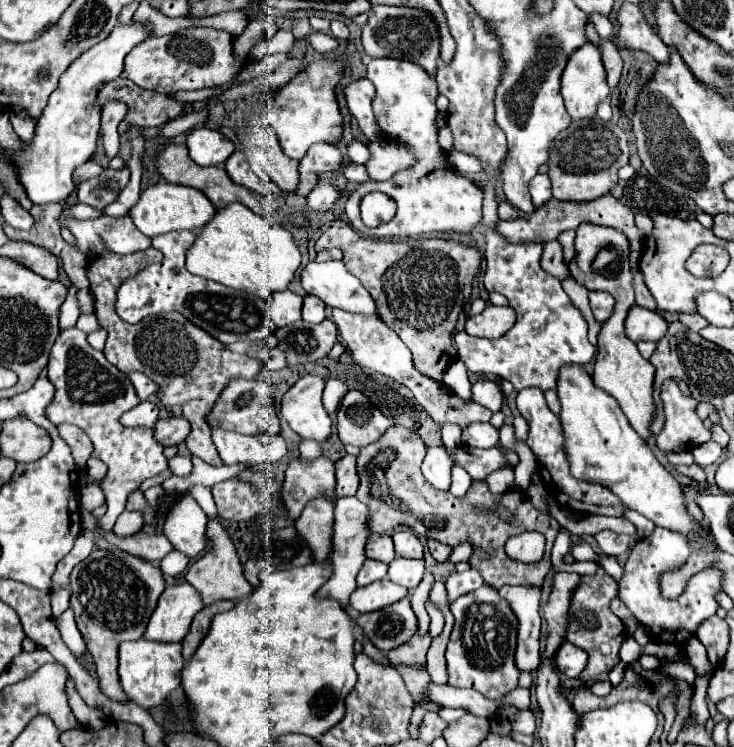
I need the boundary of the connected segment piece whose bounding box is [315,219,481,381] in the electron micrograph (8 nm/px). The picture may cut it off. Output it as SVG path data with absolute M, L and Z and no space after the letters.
M335 219L317 239L315 251L339 247L349 273L359 277L363 287L377 303L377 311L387 327L411 349L413 365L425 377L441 381L443 371L457 359L453 331L463 303L469 295L475 273L479 271L481 251L445 239L385 241L361 237L349 223Z

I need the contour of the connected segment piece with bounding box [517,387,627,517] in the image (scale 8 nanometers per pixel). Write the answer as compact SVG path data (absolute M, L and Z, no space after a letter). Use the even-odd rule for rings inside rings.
M523 389L517 393L517 409L519 413L525 417L527 425L529 425L529 439L527 445L531 447L531 451L537 455L539 461L539 475L541 481L547 489L547 493L563 507L569 511L579 511L585 515L613 515L613 517L625 517L627 507L623 505L623 501L619 501L619 497L615 497L615 493L611 493L607 487L597 485L597 483L589 483L589 481L579 481L571 475L569 469L569 461L565 455L565 435L563 435L563 427L559 423L559 419L547 409L545 397L539 389Z

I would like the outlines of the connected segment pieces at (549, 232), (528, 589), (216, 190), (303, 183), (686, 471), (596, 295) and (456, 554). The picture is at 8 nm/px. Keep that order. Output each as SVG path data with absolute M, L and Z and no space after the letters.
M603 195L595 201L587 201L587 203L569 203L569 201L557 201L551 199L547 201L543 207L535 209L531 215L527 217L517 217L515 221L499 221L497 223L497 231L501 237L505 237L511 243L525 243L525 241L535 241L535 243L545 243L551 239L557 239L559 233L567 231L567 229L577 229L581 223L595 223L595 225L607 225L607 227L615 227L619 231L623 231L629 241L631 241L631 249L633 251L641 251L643 245L643 233L635 231L635 215L629 207L625 207L623 203L619 203L613 195Z
M503 585L498 592L503 599L509 601L511 611L519 621L519 637L517 637L517 653L515 661L521 671L535 671L541 655L539 655L539 629L541 629L541 595L543 589L535 585Z
M167 143L161 147L161 151L155 155L155 165L159 169L159 173L165 177L165 181L169 183L179 183L179 185L187 185L187 187L195 187L199 191L203 191L207 195L207 199L215 205L215 209L221 209L233 201L239 201L243 203L245 207L249 207L251 211L255 213L261 213L263 215L263 209L261 205L253 199L251 191L245 189L245 187L239 187L235 185L229 177L227 177L227 171L223 167L199 167L191 161L191 157L187 155L187 147L185 145L177 145L177 143Z
M313 145L299 161L299 189L295 189L293 195L305 197L317 183L319 175L339 171L343 171L343 153L333 145Z
M679 465L677 471L679 471L681 475L687 475L687 477L693 479L693 481L705 485L705 473L703 473L703 469L701 469L699 465L689 465L689 467L687 467L687 465Z
M593 291L593 293L589 293L589 301L591 301L591 311L593 311L597 321L609 319L609 315L613 311L613 305L615 305L615 299L609 293Z
M463 541L463 545L457 545L455 549L453 549L453 555L451 555L451 559L449 561L453 561L453 563L459 563L459 561L469 561L469 557L473 555L473 547L469 545L469 541Z

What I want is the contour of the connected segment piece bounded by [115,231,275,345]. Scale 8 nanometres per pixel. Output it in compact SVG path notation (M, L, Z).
M175 231L153 239L153 247L163 253L163 261L149 265L147 269L143 269L143 273L137 273L135 277L129 277L127 281L123 281L123 285L119 285L115 301L115 311L119 313L119 317L127 323L139 323L147 315L179 311L225 345L245 339L265 339L273 335L275 325L269 319L269 305L265 299L191 275L185 269L185 251L193 245L193 241L193 231Z

